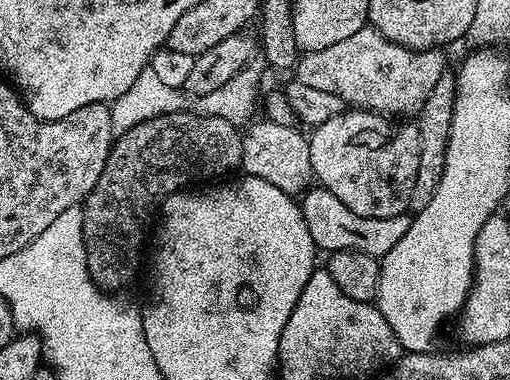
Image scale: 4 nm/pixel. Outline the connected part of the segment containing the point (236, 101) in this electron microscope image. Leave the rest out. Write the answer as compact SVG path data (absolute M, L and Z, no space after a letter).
M248 62L244 66L244 70L240 70L236 74L236 78L228 78L228 82L224 82L224 86L220 86L220 90L212 90L212 94L195 96L193 100L183 89L173 88L166 85L165 82L160 82L159 76L148 66L136 78L136 82L132 82L132 86L128 86L128 90L124 90L124 94L120 94L120 98L116 98L109 105L112 122L114 123L114 131L121 134L140 122L162 116L166 112L187 111L191 107L190 103L194 103L192 108L195 113L219 116L239 126L249 125L256 116L254 115L254 107L257 104L259 107L260 104L258 83L262 80L263 68L261 63L258 63L259 65L254 63Z

